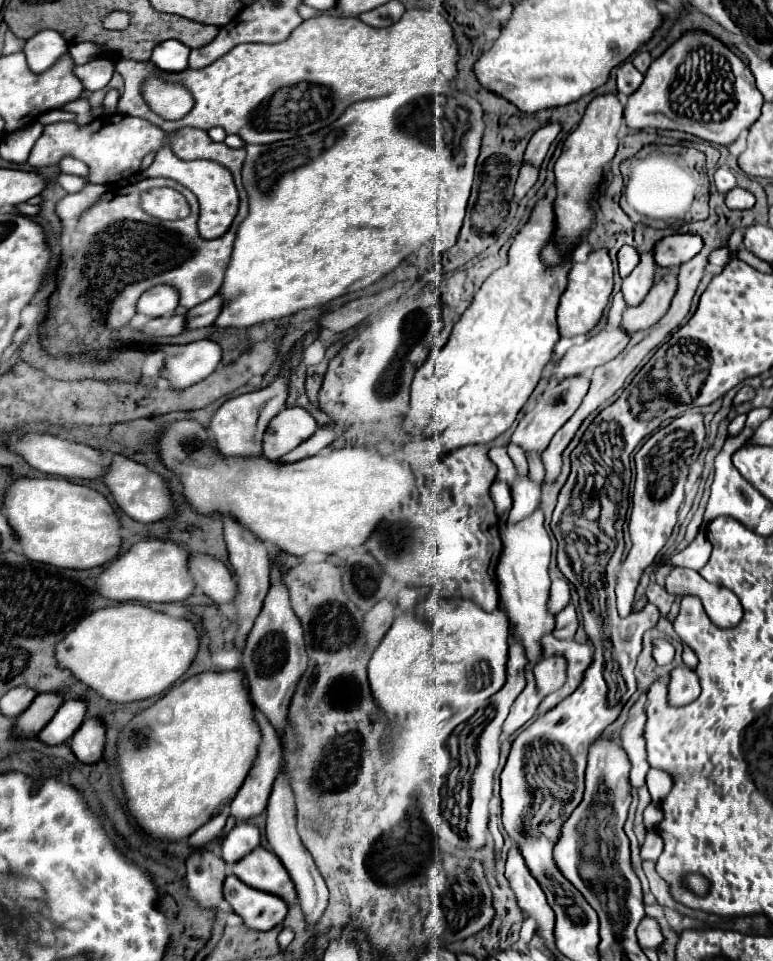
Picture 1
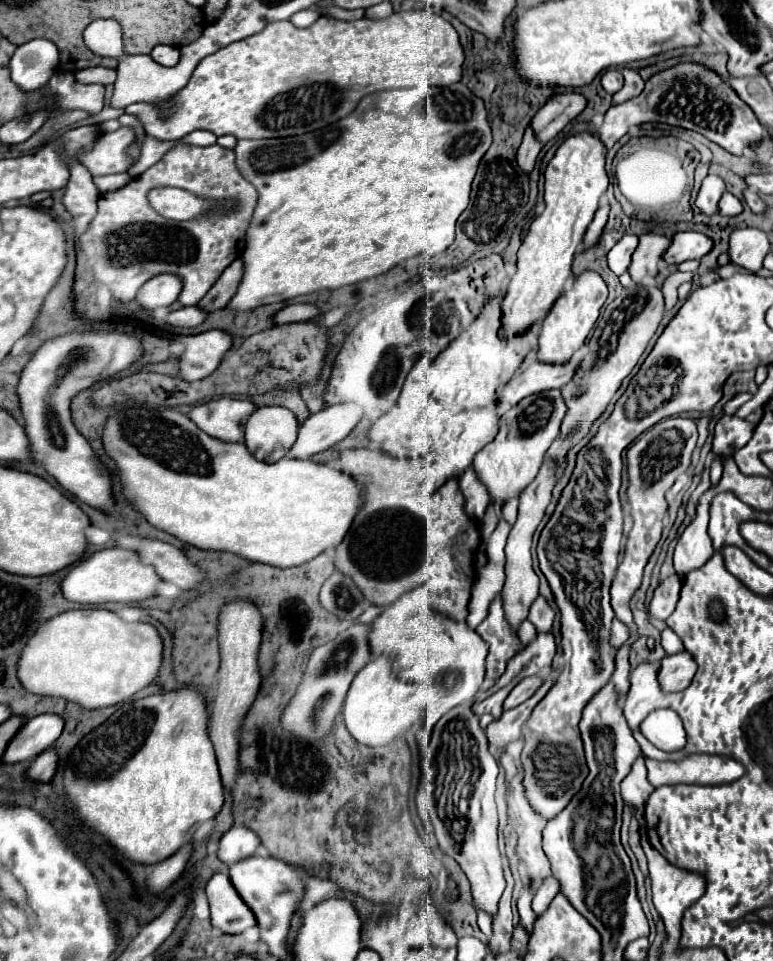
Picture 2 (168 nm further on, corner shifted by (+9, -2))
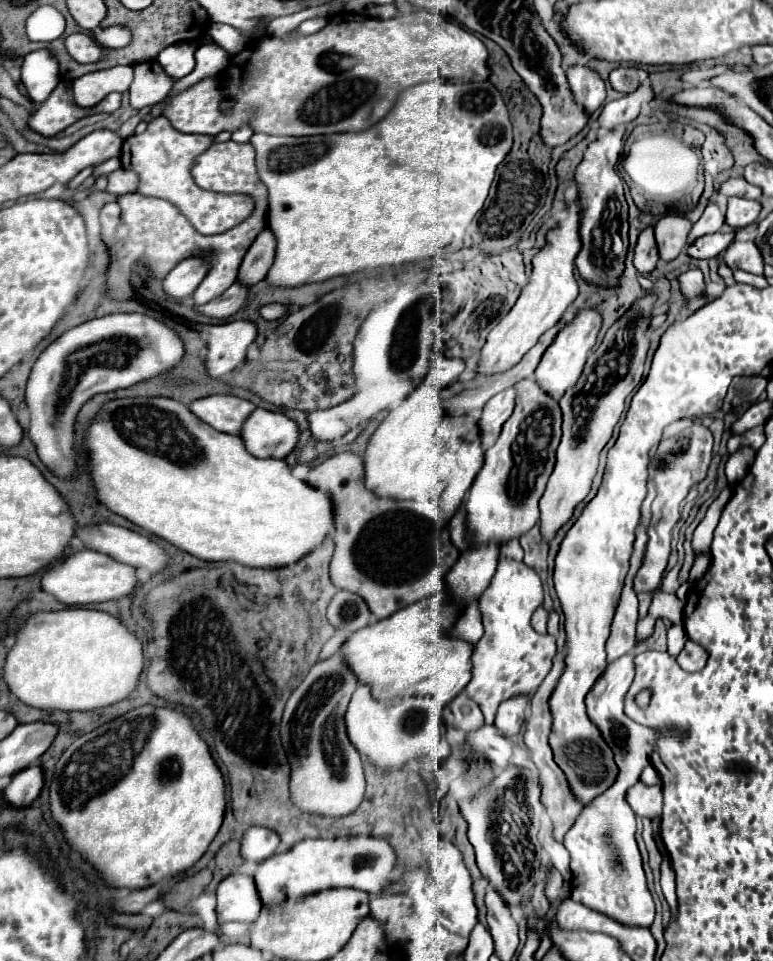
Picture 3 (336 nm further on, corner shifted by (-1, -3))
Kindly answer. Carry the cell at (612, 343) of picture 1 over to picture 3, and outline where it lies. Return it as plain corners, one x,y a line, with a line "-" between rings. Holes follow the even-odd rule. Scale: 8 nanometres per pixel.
507,388
499,394
495,394
483,408
483,414
479,418
479,428
481,428
481,440
483,446
489,448
495,444
503,422
513,414
515,410
515,390

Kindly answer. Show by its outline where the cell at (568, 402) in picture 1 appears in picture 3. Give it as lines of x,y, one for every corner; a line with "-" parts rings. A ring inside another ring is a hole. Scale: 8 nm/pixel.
525,378
521,382
515,384
517,392
519,392
519,400
515,406
515,412
511,414
511,418
505,422
505,428
501,430
501,436
497,438
497,442
487,448
485,452
485,464
481,468
481,472
477,474
467,500
465,500
465,508
467,508
467,526
473,532
473,546
483,544
483,542
507,542
511,538
519,538
521,534
525,534
527,530
531,530
537,520
539,520
539,498
545,490
547,478
553,472
555,466
555,450
559,446
559,438
561,438
561,424
563,424
563,414
559,414
559,404
555,398
551,398
551,394
543,392
537,384
531,384
531,378

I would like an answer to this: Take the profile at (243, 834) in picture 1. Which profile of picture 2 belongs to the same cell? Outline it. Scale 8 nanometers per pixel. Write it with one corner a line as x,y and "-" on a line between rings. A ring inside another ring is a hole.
233,825
219,841
219,859
227,865
233,865
241,859
247,859
251,855
255,855
257,847
261,845
259,835
245,827
245,825

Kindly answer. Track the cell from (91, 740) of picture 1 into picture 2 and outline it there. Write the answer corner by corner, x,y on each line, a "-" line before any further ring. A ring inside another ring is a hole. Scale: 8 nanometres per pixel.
47,749
33,763
29,763
29,767
25,769
25,777
29,781
47,783
51,781
55,769
57,769
57,753
53,753
53,749

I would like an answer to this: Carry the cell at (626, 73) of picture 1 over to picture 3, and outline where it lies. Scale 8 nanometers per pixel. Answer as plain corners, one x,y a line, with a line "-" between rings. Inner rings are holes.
619,66
609,74
609,82
617,92
629,94
637,90
647,80
647,76
649,74
637,66

